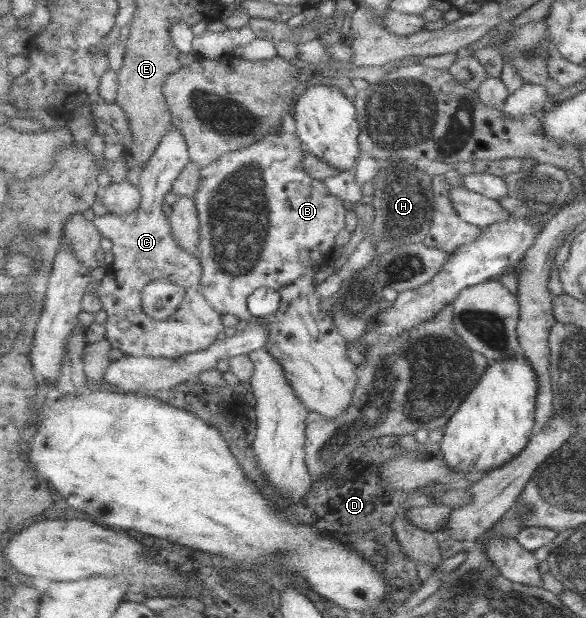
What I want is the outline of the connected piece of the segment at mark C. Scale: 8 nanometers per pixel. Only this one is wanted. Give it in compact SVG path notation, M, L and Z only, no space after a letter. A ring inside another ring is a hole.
M173 122L169 132L145 164L139 176L139 187L142 194L142 203L138 211L130 212L126 215L113 215L108 212L105 215L95 216L93 222L102 232L103 236L113 241L112 254L114 255L113 264L108 268L105 278L101 280L101 284L96 287L96 294L102 303L102 310L108 315L106 322L107 334L106 338L116 349L122 350L124 354L137 357L153 357L153 358L178 358L191 352L199 352L207 350L216 342L217 336L225 330L223 325L223 316L213 305L205 298L203 292L200 291L201 279L204 268L202 267L199 256L189 253L182 248L176 241L176 237L172 233L172 222L169 217L163 213L163 202L165 196L174 189L175 181L190 163L190 152L185 135ZM157 279L165 279L173 284L178 284L186 288L186 297L178 311L172 316L172 319L166 322L157 322L151 318L142 309L142 292L145 286L151 281ZM121 319L128 320L131 326L127 330L119 329L117 324Z

